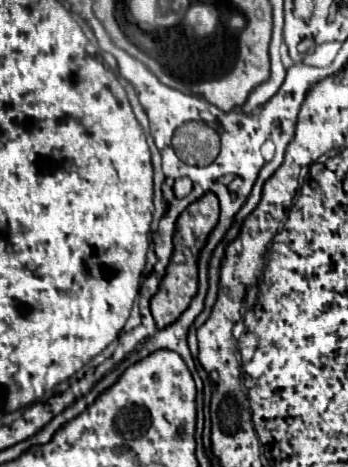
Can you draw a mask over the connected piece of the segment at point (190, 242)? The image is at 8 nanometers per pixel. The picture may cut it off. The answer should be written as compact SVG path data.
M206 192L202 198L198 198L196 202L192 202L178 216L178 220L176 220L176 232L174 232L172 258L170 258L170 264L166 268L166 276L160 282L158 292L150 300L152 316L154 316L154 320L156 320L156 324L160 328L164 328L166 324L172 324L190 306L190 300L194 298L194 294L198 290L198 268L196 268L198 252L206 244L206 236L212 232L214 224L218 224L218 214L220 214L220 208L218 208L216 194L214 192Z

